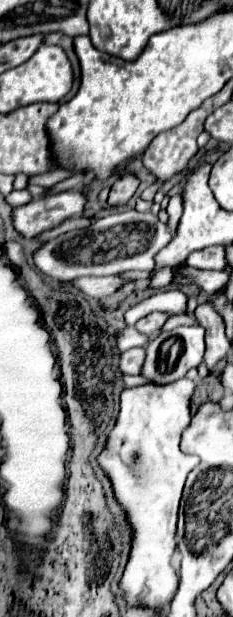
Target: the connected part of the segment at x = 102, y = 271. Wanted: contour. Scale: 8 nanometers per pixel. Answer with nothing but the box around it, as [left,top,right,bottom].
[35,212,171,282]

